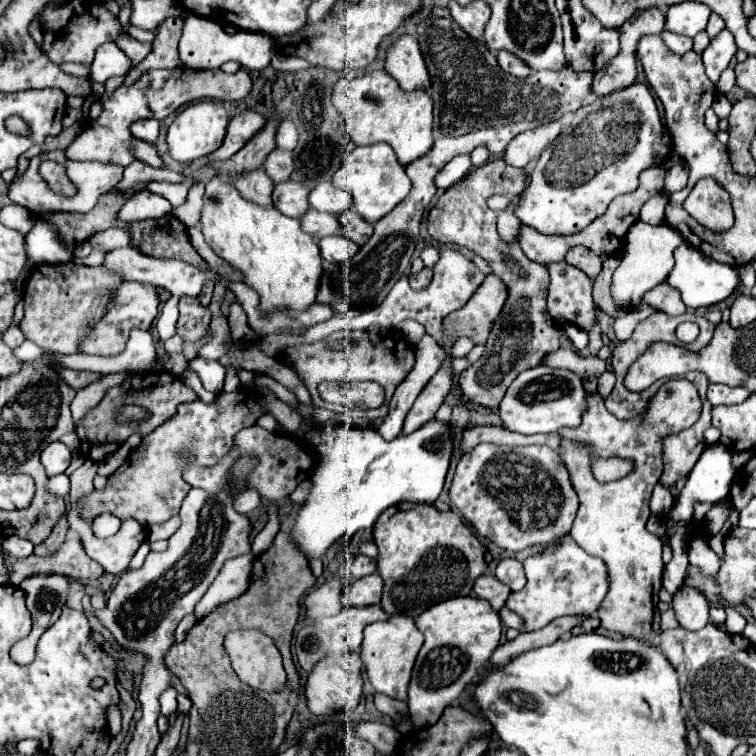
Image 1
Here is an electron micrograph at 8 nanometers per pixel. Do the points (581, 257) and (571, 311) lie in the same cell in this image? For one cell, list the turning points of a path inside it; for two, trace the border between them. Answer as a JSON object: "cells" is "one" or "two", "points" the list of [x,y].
{"cells":"two","points":[[564,261],[571,266],[576,266],[593,280]]}

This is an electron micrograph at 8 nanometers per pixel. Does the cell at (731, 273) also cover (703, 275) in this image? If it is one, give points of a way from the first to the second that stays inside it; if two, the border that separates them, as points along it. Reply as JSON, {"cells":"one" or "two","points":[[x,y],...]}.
{"cells":"one","points":[[717,277]]}

